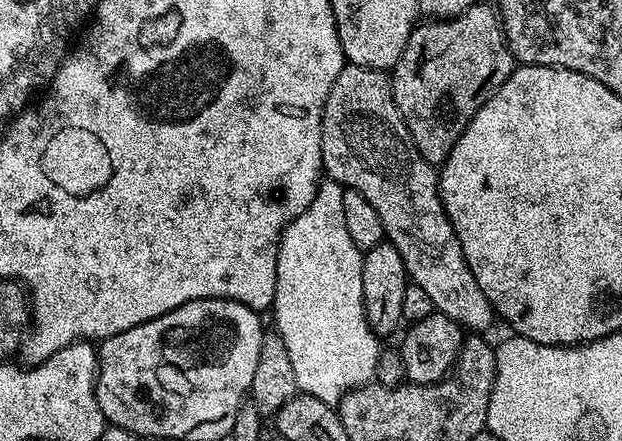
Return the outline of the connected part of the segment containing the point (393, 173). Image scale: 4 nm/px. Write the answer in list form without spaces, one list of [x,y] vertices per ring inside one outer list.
[[[345,63],[324,103],[320,141],[323,175],[362,194],[378,210],[385,237],[401,253],[407,279],[416,282],[419,276],[444,276],[452,284],[448,292],[426,287],[433,309],[469,333],[487,333],[494,324],[492,303],[478,290],[478,282],[466,266],[462,246],[440,201],[437,169],[418,154],[392,97],[391,79],[381,69]]]

